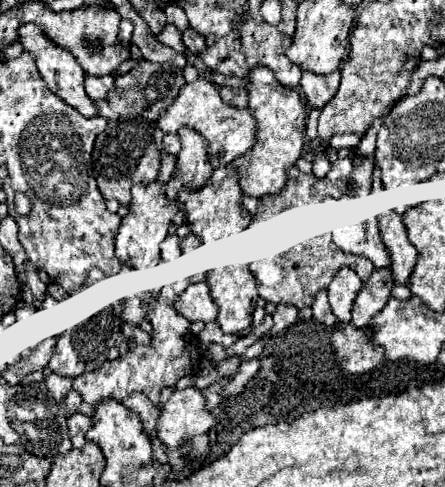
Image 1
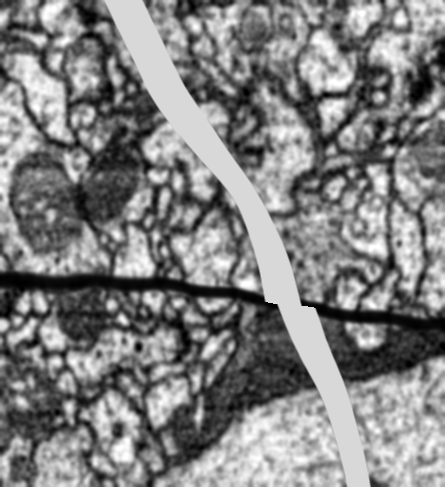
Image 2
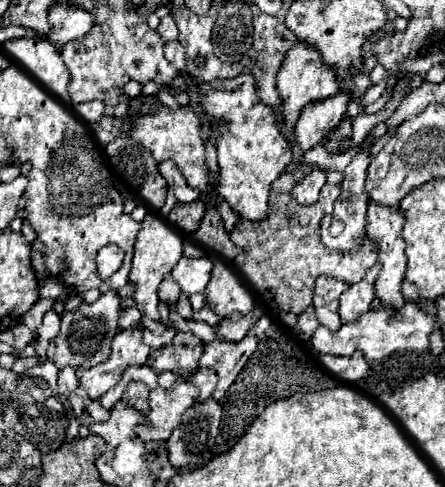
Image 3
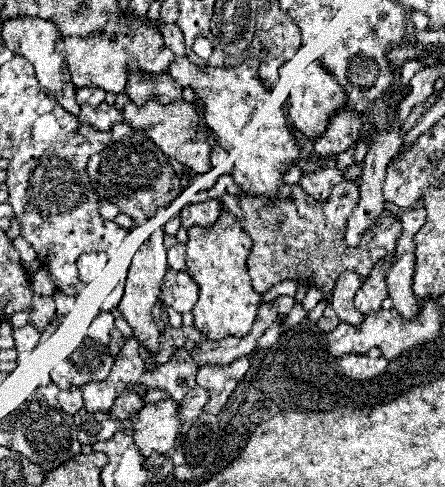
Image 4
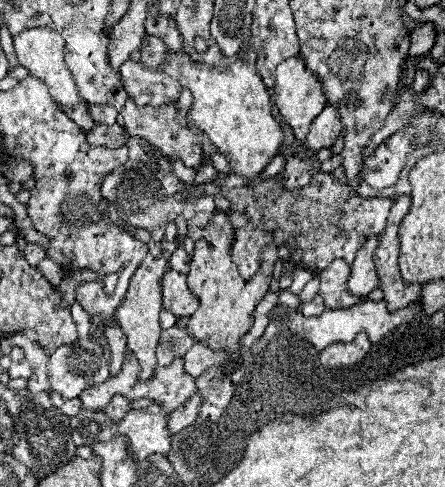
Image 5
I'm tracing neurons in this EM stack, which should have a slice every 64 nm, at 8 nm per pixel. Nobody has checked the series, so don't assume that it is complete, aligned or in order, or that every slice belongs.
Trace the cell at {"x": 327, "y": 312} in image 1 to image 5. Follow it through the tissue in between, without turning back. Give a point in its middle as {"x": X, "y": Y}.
{"x": 316, "y": 307}

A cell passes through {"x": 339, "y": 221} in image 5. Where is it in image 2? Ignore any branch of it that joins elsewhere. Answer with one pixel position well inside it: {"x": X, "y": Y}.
{"x": 303, "y": 251}

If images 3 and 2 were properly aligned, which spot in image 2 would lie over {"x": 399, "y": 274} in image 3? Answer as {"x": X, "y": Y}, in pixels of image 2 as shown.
{"x": 414, "y": 281}

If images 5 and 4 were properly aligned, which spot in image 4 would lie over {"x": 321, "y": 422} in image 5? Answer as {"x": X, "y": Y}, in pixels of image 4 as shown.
{"x": 324, "y": 422}

